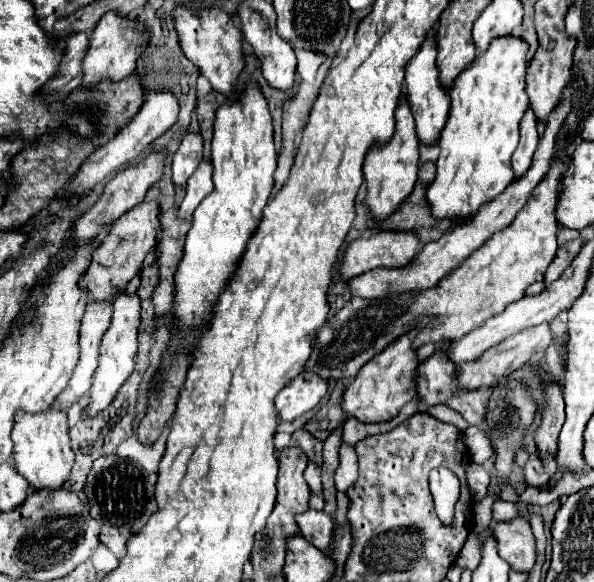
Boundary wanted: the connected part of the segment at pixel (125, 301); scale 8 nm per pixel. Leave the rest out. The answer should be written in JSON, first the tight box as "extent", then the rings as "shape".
{"extent":[89,292,139,414],"shape":[[[119,292],[113,300],[113,320],[107,332],[101,340],[101,356],[99,356],[99,368],[93,378],[93,386],[89,390],[89,414],[97,414],[109,406],[109,402],[115,398],[121,384],[127,380],[127,376],[133,372],[135,366],[135,354],[137,354],[137,330],[139,330],[139,296]]]}

